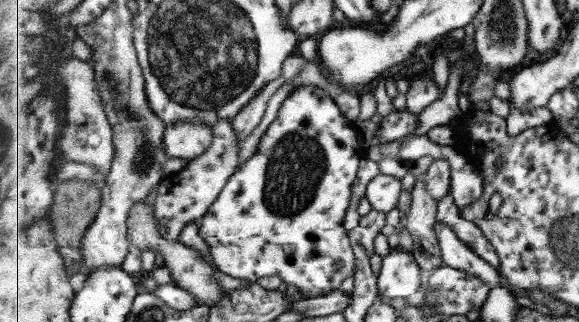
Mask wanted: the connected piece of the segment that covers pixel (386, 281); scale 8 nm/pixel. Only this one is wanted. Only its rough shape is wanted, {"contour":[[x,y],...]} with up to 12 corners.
{"contour":[[393,246],[382,257],[382,296],[411,297],[421,287],[413,251]]}

